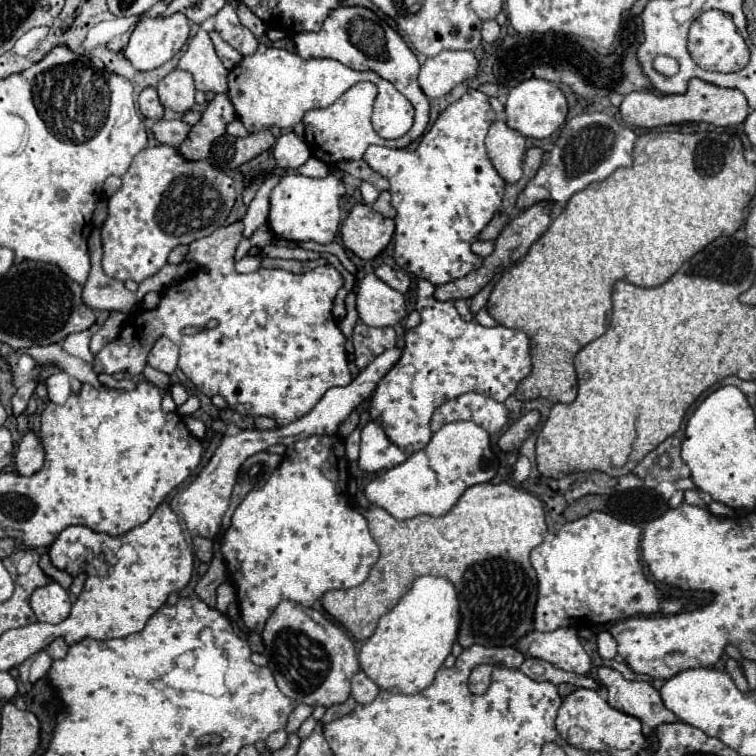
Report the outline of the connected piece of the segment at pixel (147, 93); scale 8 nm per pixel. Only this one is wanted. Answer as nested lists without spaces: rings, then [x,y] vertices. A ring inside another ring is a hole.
[[[145,88],[141,94],[139,94],[139,110],[145,118],[153,118],[153,120],[159,120],[163,118],[163,106],[157,98],[157,90],[155,88]]]

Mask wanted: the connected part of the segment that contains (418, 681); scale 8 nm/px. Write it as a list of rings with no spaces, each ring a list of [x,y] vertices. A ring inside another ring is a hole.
[[[419,576],[399,604],[379,620],[375,634],[361,646],[361,670],[383,690],[419,694],[433,682],[435,672],[451,654],[457,632],[459,602],[453,584],[441,576]]]

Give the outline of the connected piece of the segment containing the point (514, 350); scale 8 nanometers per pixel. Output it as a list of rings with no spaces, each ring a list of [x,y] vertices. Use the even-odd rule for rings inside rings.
[[[421,280],[417,284],[417,312],[421,314],[421,322],[411,328],[405,336],[405,348],[399,362],[381,378],[377,384],[375,394],[371,398],[371,420],[379,424],[387,438],[399,446],[407,456],[417,452],[419,448],[425,448],[431,440],[431,428],[429,420],[441,404],[445,404],[451,398],[457,398],[467,392],[479,392],[485,396],[491,396],[497,402],[505,402],[517,388],[517,384],[531,372],[531,354],[529,354],[529,338],[521,330],[495,326],[485,328],[479,322],[465,322],[459,312],[455,310],[453,302],[439,302],[433,298],[435,286],[427,280]]]

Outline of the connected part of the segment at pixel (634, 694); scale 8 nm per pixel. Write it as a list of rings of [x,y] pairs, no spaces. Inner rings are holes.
[[[601,666],[597,674],[599,674],[601,684],[609,692],[607,702],[625,714],[639,718],[643,722],[645,736],[649,736],[663,722],[677,722],[679,720],[671,710],[667,710],[663,706],[659,690],[651,682],[625,680],[617,670],[613,670],[609,666]],[[653,704],[661,706],[659,714],[655,714],[651,710]]]

